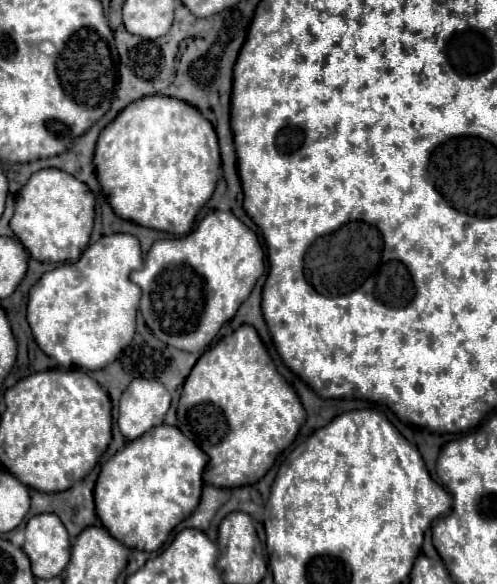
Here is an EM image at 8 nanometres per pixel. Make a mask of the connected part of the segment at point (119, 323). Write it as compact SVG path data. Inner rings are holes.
M113 233L103 235L97 243L89 245L79 261L47 271L31 287L27 303L27 321L43 353L55 357L63 367L77 367L87 371L103 369L105 365L115 361L117 355L131 343L135 335L135 317L141 299L141 289L129 279L129 273L141 267L143 257L137 237L127 233Z

